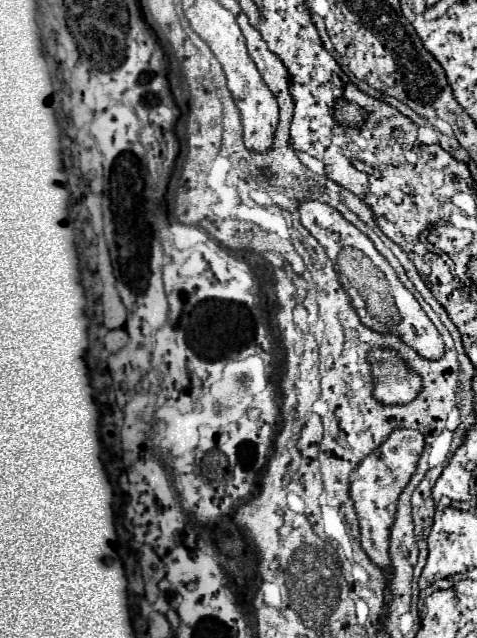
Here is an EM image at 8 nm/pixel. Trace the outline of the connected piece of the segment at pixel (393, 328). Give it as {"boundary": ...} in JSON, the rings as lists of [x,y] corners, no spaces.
{"boundary":[[[303,200],[299,204],[299,218],[301,224],[311,232],[311,236],[323,246],[337,272],[337,254],[341,252],[341,248],[345,248],[345,276],[339,274],[339,282],[351,298],[351,306],[361,318],[363,326],[375,332],[395,334],[397,338],[407,342],[417,354],[425,354],[427,360],[439,360],[443,356],[441,334],[423,312],[417,298],[401,284],[391,264],[383,258],[383,254],[363,232],[359,232],[351,222],[347,222],[339,210],[317,200]]]}

